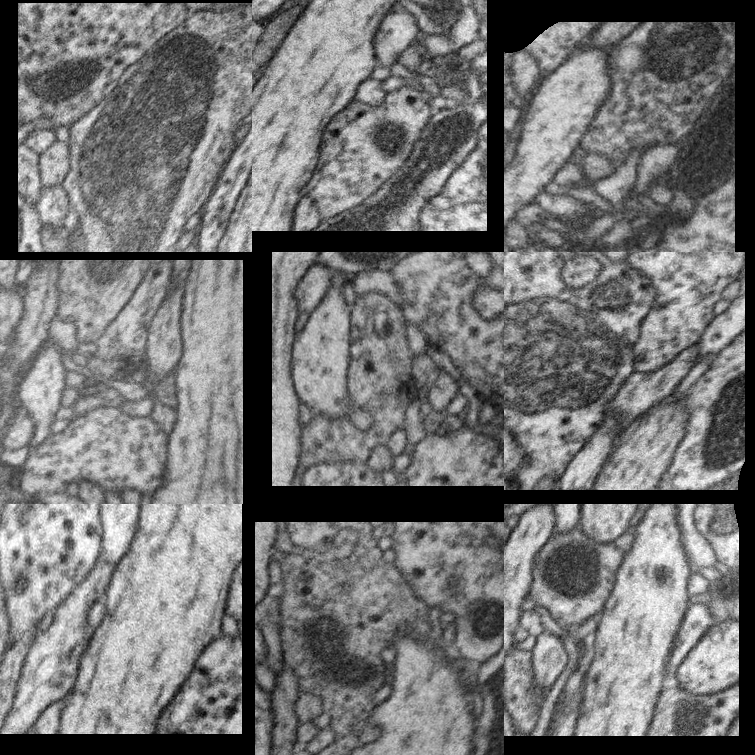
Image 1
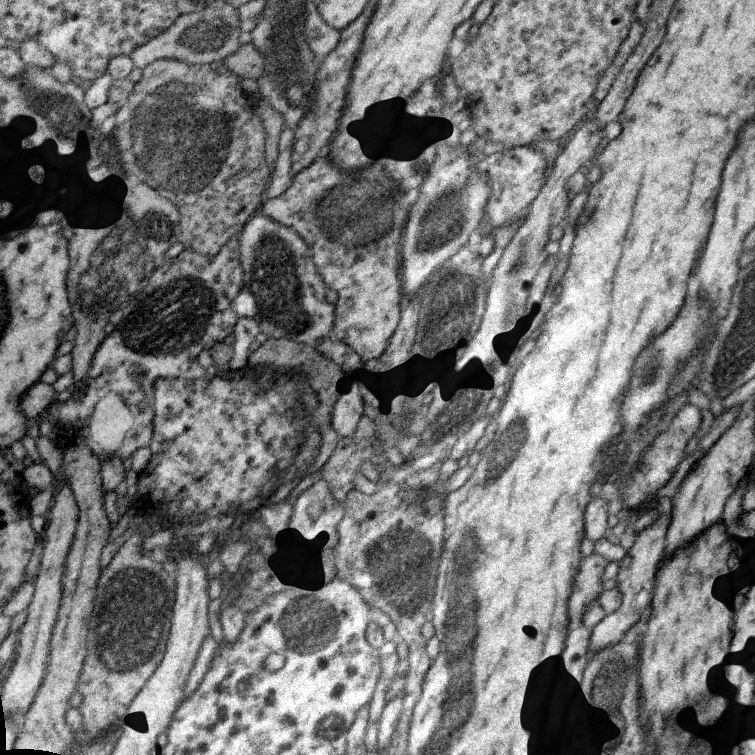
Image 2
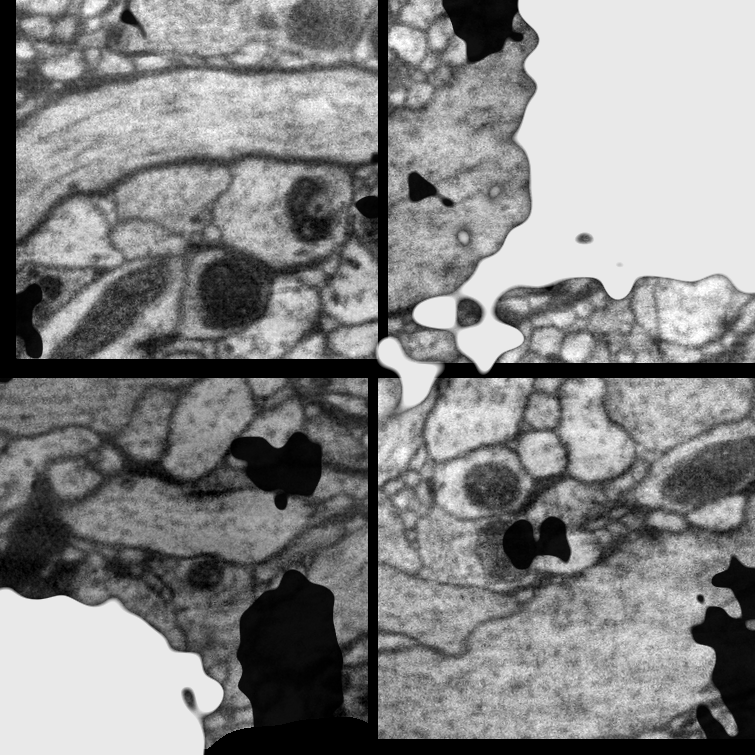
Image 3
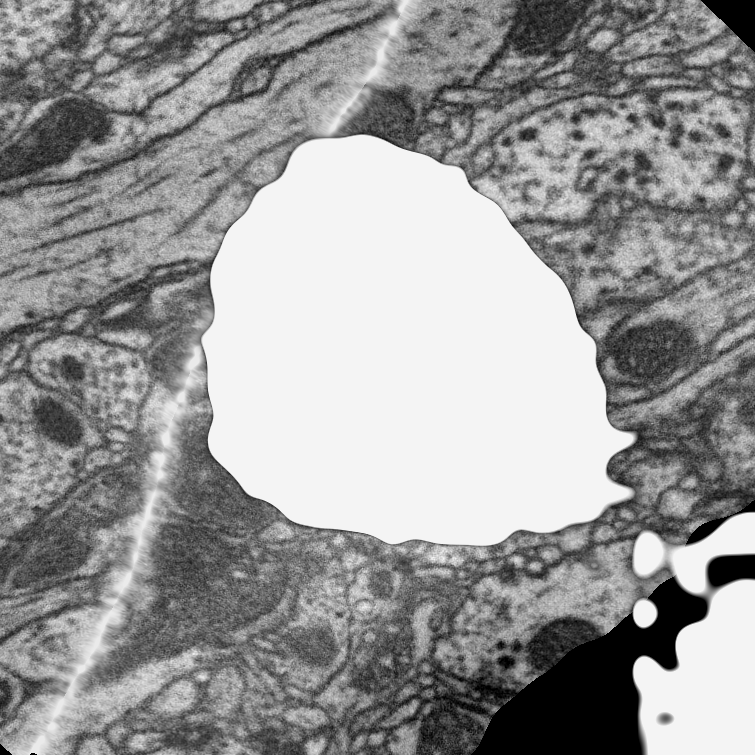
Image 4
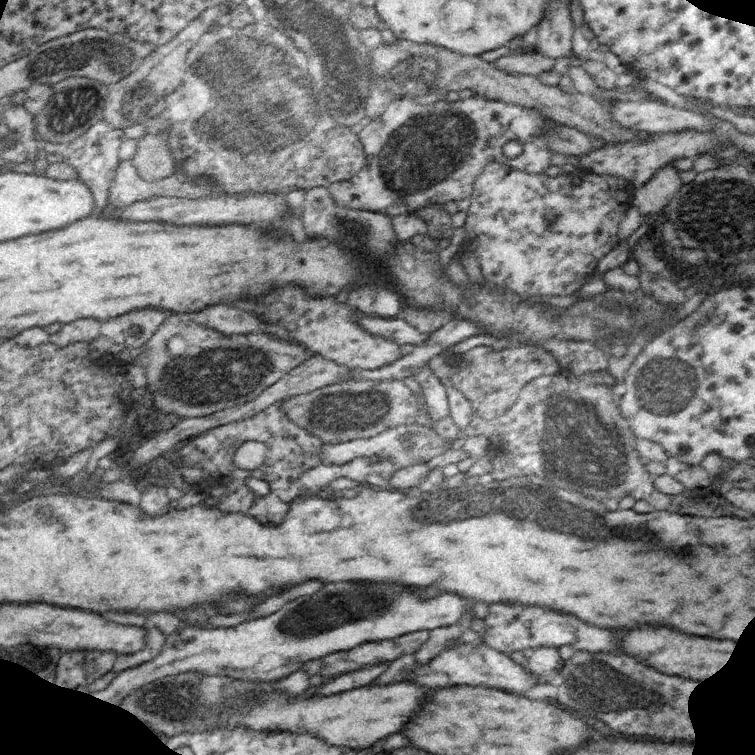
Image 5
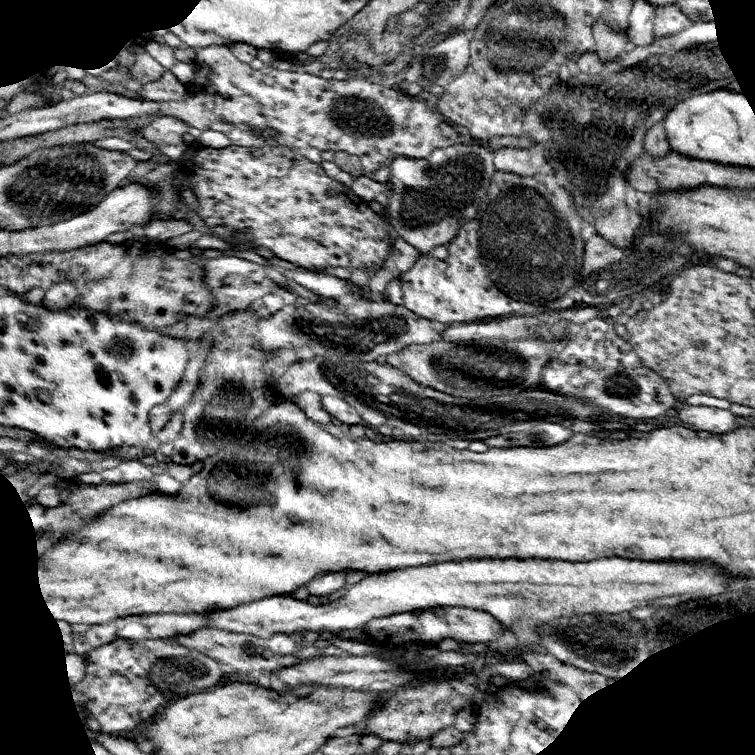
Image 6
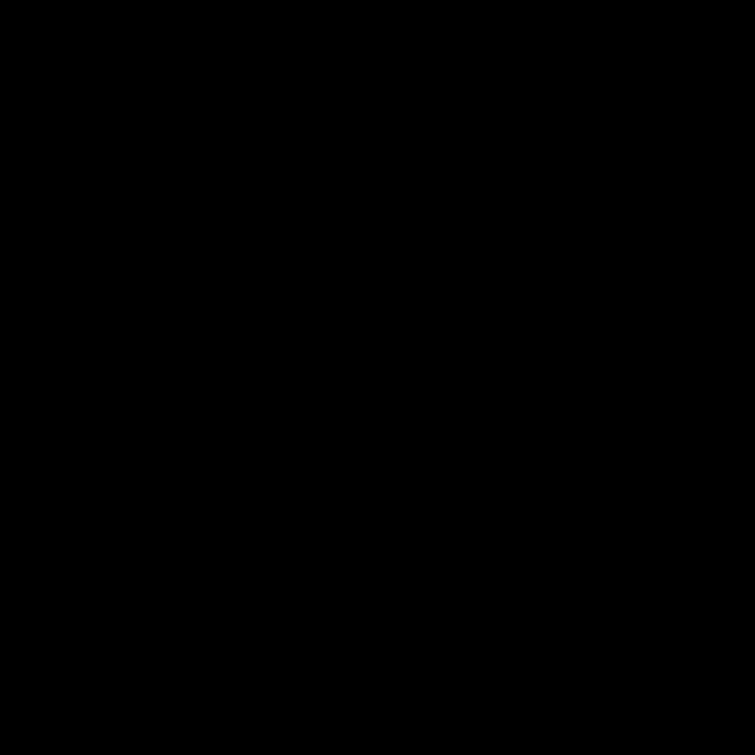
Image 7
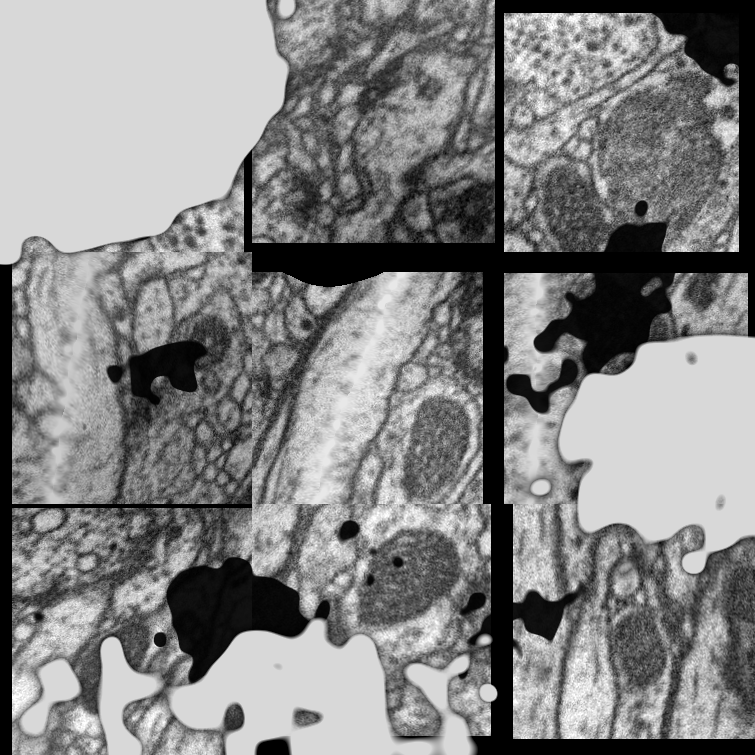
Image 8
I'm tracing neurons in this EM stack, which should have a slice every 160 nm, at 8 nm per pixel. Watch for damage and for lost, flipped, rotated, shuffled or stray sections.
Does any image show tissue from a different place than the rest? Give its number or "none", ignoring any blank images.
3

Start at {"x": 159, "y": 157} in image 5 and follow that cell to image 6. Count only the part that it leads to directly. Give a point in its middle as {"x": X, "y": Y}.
{"x": 608, "y": 47}

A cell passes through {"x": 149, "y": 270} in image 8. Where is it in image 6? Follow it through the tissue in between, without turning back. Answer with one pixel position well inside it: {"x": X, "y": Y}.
{"x": 322, "y": 285}

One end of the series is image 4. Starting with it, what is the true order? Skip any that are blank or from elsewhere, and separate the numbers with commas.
4, 6, 2, 5, 8, 1

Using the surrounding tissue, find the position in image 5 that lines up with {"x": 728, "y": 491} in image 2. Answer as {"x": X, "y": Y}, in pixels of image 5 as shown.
{"x": 392, "y": 734}

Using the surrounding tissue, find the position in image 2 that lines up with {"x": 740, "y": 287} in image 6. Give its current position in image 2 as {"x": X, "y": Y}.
{"x": 488, "y": 25}

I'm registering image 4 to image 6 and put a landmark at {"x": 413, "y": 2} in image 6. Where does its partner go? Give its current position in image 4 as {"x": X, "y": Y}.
{"x": 417, "y": 646}

